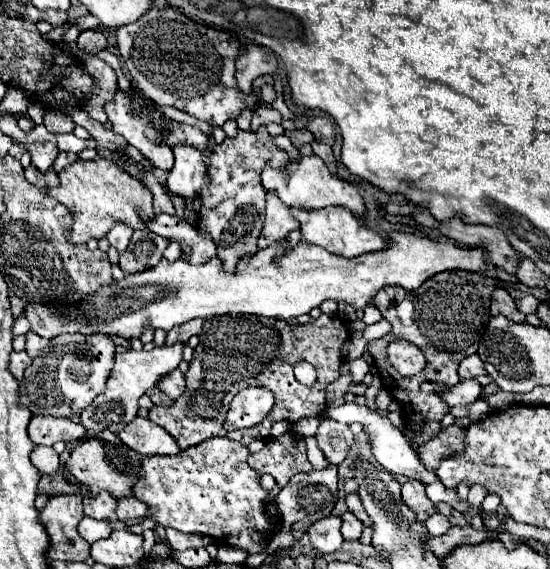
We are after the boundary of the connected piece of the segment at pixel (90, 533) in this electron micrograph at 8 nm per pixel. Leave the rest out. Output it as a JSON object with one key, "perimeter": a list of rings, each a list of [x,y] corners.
{"perimeter":[[[82,517],[80,523],[78,523],[78,533],[80,533],[82,539],[86,539],[92,545],[100,539],[110,537],[112,527],[108,527],[108,523],[104,523],[104,521],[96,521],[92,517]]]}

